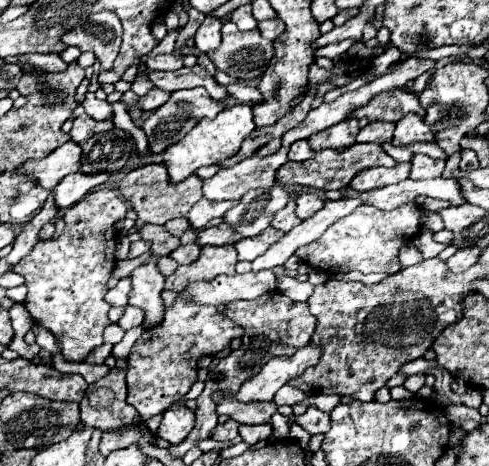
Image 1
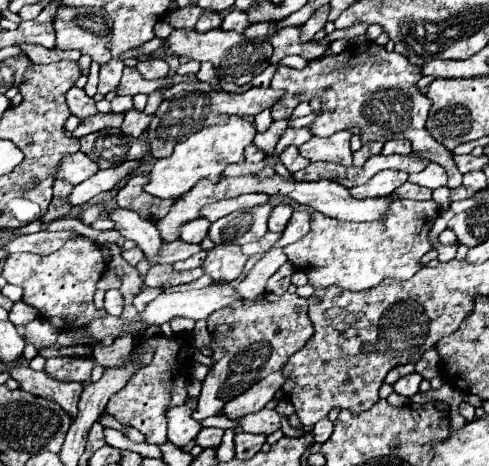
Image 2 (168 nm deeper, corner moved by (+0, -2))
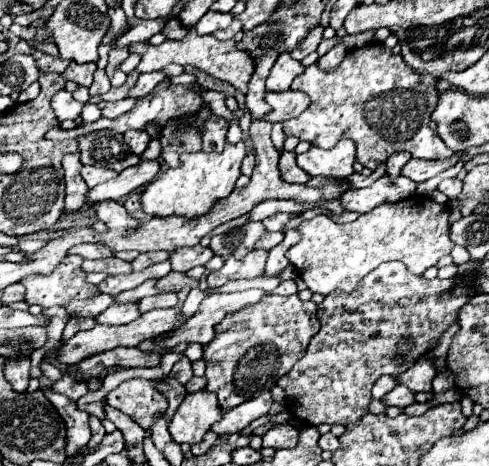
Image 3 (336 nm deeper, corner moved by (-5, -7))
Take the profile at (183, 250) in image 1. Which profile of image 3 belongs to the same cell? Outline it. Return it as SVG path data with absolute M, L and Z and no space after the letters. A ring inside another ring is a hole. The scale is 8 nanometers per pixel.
M196 245L196 247L182 247L180 251L174 251L172 257L170 257L170 263L172 263L172 271L190 271L198 265L204 265L206 261L212 259L212 251L208 247L202 247L202 245Z

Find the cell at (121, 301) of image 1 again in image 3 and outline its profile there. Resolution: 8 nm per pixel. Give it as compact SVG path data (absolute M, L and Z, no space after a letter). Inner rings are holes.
M112 303L106 311L102 311L96 321L106 325L126 325L134 321L140 315L138 307L134 303Z

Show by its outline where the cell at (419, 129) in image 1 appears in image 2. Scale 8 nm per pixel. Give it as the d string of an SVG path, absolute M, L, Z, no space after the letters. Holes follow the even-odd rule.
M389 140L383 144L383 150L381 150L385 156L389 154L411 154L411 142L407 140Z

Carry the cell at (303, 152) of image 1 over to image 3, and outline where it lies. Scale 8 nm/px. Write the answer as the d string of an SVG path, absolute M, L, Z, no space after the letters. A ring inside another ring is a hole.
M282 151L278 167L280 167L280 173L284 175L284 179L290 183L306 183L310 179L310 175L296 165L296 153L294 151Z

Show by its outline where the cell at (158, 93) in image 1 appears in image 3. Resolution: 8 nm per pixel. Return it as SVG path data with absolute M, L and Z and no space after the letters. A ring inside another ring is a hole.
M126 131L124 133L124 139L126 143L132 147L132 151L136 151L136 155L142 155L144 149L148 147L148 141L150 141L150 135L146 131Z

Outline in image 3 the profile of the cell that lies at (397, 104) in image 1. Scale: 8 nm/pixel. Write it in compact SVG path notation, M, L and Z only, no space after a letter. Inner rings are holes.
M374 41L360 49L350 49L338 69L332 73L324 73L322 69L318 69L318 65L310 65L292 81L290 89L304 91L310 97L310 105L306 111L302 111L302 115L282 123L284 133L304 139L322 149L334 147L340 139L352 139L356 143L358 161L368 169L376 169L376 165L384 163L392 151L408 151L412 153L412 157L420 159L448 159L452 155L452 151L438 137L436 123L430 119L430 113L434 111L438 101L436 79L432 75L416 73L402 61L400 55L392 55L392 51L382 43Z

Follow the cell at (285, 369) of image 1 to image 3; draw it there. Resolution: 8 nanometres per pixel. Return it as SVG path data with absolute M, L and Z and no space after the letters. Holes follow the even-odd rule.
M264 391L262 395L258 395L256 399L250 399L242 405L238 405L236 409L230 409L224 413L224 417L212 425L212 431L216 431L218 435L226 435L226 433L240 433L244 427L248 427L254 419L266 415L270 411L272 405L272 393Z

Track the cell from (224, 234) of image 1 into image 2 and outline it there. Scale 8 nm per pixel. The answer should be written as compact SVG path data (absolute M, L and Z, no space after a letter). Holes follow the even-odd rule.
M175 240L167 246L163 246L163 250L159 252L159 258L155 258L155 262L151 262L151 266L155 264L175 264L177 260L185 260L193 254L197 254L201 250L201 244L187 244L183 240Z

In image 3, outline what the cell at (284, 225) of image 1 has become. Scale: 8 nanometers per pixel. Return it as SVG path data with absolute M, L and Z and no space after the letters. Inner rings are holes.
M276 213L268 219L264 219L264 225L268 231L284 231L284 225L290 221L288 213Z

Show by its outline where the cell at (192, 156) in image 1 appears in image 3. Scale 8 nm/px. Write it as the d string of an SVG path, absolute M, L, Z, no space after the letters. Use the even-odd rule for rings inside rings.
M238 141L236 145L226 143L222 153L184 153L182 155L182 163L176 169L166 169L162 171L152 183L148 183L148 187L142 193L142 207L148 215L182 215L186 219L194 219L200 217L208 211L208 207L212 207L212 203L216 199L228 197L234 189L236 179L242 175L240 171L240 163L246 157L246 145L244 141Z

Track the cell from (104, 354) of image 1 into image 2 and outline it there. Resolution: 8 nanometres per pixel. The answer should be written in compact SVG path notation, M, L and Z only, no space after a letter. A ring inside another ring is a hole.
M49 358L45 372L61 382L87 382L93 366L93 358Z

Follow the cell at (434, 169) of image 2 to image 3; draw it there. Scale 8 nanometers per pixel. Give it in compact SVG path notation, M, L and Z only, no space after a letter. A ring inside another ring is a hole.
M444 179L444 181L438 185L438 191L442 191L448 199L458 197L460 191L462 191L462 181L460 181L460 179Z

